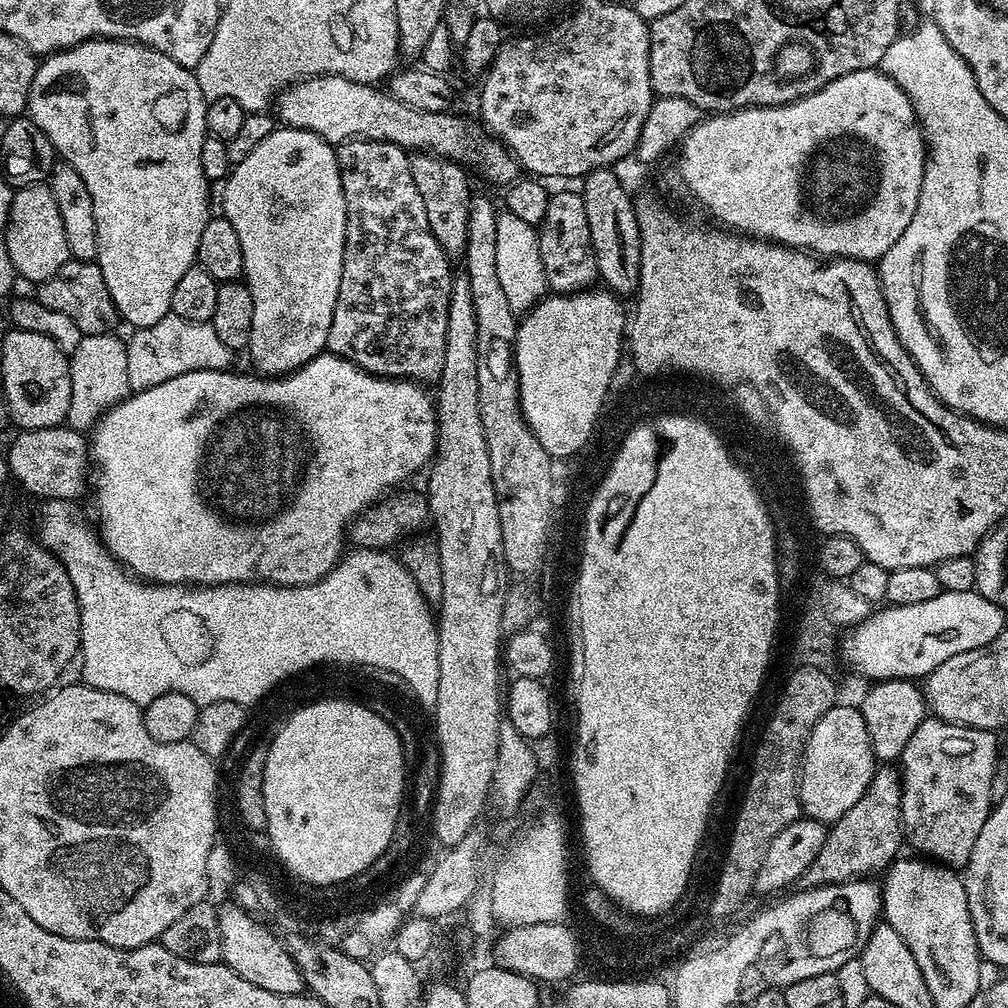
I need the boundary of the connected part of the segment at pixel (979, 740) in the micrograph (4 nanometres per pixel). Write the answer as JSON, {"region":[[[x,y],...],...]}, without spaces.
{"region":[[[926,718],[918,730],[914,730],[898,761],[900,825],[904,827],[907,847],[909,844],[916,851],[913,853],[957,870],[963,870],[970,862],[970,854],[974,854],[974,842],[978,842],[978,834],[982,834],[982,826],[986,826],[986,818],[992,813],[992,783],[996,780],[996,759],[1000,756],[1000,744],[996,737],[995,731],[951,724],[950,721],[937,718]]]}

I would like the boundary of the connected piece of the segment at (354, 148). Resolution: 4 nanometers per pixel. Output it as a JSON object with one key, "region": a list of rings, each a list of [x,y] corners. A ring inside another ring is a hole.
{"region":[[[345,140],[336,148],[336,157],[340,163],[342,190],[346,198],[346,246],[342,262],[342,286],[338,286],[338,302],[334,306],[334,318],[330,322],[327,351],[333,356],[350,360],[357,368],[369,372],[372,376],[383,376],[398,380],[415,380],[417,382],[435,381],[442,370],[442,358],[446,358],[446,314],[450,306],[450,290],[454,272],[448,269],[449,257],[445,256],[440,243],[430,230],[430,222],[426,218],[426,206],[422,206],[422,194],[418,194],[418,186],[414,186],[414,178],[410,178],[410,156],[397,144],[385,140]]]}

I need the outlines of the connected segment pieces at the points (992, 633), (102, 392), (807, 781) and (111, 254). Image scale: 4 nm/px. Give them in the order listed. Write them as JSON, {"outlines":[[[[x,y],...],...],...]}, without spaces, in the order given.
{"outlines":[[[[940,591],[930,602],[918,602],[914,606],[881,607],[851,629],[842,640],[842,656],[848,659],[848,664],[860,676],[865,676],[868,682],[882,680],[911,680],[927,678],[936,667],[942,666],[948,658],[963,651],[976,650],[986,646],[998,637],[1000,631],[1006,628],[1004,622],[1005,609],[994,602],[982,598],[982,594],[971,592]]],[[[83,335],[70,354],[71,398],[66,422],[76,431],[89,431],[109,408],[131,391],[127,377],[126,342],[114,335]]],[[[844,702],[837,703],[835,708],[826,710],[822,718],[818,718],[818,726],[810,734],[808,744],[804,747],[804,759],[800,765],[800,806],[803,815],[810,820],[818,820],[825,826],[831,826],[835,820],[842,818],[862,794],[866,794],[866,786],[870,786],[870,778],[874,778],[878,761],[870,746],[870,734],[866,730],[866,722],[862,718],[859,707],[852,708]]],[[[83,40],[73,48],[65,48],[62,52],[53,52],[39,61],[34,82],[28,95],[27,115],[50,138],[52,149],[63,163],[78,170],[78,178],[86,182],[86,190],[90,190],[90,202],[94,202],[94,222],[98,230],[98,254],[95,263],[101,268],[102,278],[110,292],[110,298],[116,307],[119,319],[125,324],[132,324],[133,329],[154,326],[154,322],[162,322],[172,311],[174,286],[182,279],[182,274],[190,270],[196,263],[198,242],[202,239],[202,230],[206,230],[206,222],[210,219],[208,212],[208,188],[210,181],[202,174],[202,142],[208,135],[206,126],[206,110],[208,100],[200,89],[200,80],[191,68],[178,66],[174,58],[162,54],[158,50],[148,48],[145,44],[135,44],[132,40]]]]}

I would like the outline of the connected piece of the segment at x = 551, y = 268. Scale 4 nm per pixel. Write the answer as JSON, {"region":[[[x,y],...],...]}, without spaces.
{"region":[[[555,192],[548,198],[546,218],[538,225],[542,266],[548,288],[556,294],[582,292],[597,283],[600,271],[590,242],[590,222],[586,222],[583,195],[576,192]]]}

